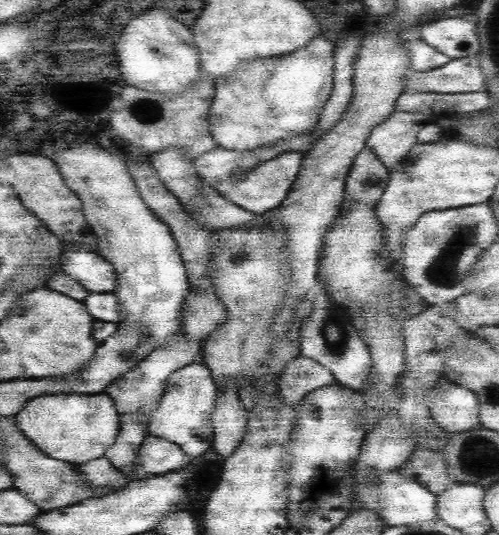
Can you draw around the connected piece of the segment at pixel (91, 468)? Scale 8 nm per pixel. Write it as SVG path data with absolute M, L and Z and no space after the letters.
M106 457L76 465L76 469L78 469L78 473L82 473L86 483L90 483L90 487L108 487L110 485L116 491L116 489L124 489L126 485L130 485L130 481L122 475L122 471L118 471L116 465Z

